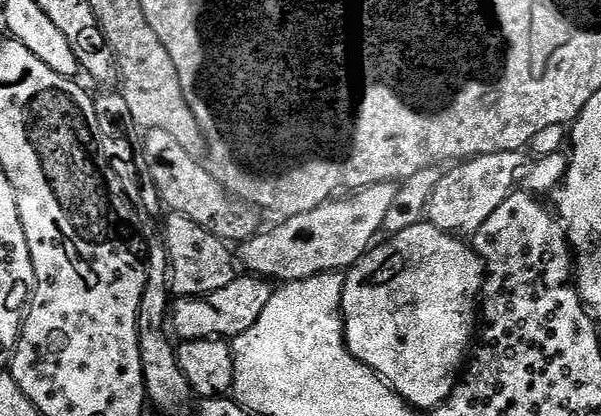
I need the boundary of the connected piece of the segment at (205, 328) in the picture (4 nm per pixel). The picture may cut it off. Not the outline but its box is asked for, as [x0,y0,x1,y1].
[171,273,274,340]

